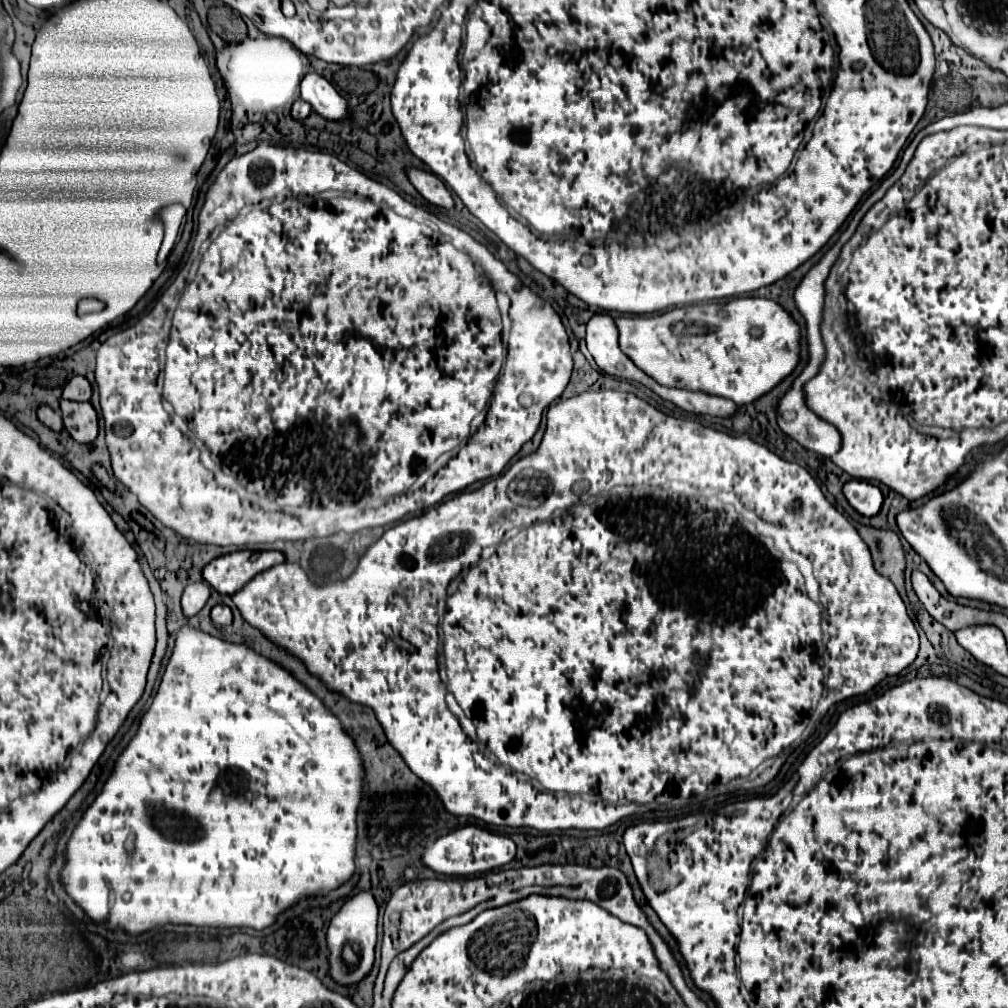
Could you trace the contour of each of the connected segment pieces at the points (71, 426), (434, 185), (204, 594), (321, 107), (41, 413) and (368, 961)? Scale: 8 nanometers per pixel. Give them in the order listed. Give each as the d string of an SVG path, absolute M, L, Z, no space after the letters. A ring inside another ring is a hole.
M62 400L60 408L64 426L76 442L88 444L98 436L98 414L90 402Z
M408 170L410 172L410 182L414 184L414 188L430 202L430 204L436 204L440 208L446 208L446 210L454 210L454 200L448 192L448 188L444 186L444 182L440 178L436 178L434 174L430 172L424 172L424 170Z
M194 582L194 584L188 584L184 594L182 594L182 610L186 616L194 616L202 610L202 606L206 604L208 600L208 584L204 582Z
M306 74L302 80L302 100L324 118L346 118L346 100L320 74Z
M42 404L40 408L38 408L38 420L42 422L42 424L46 424L50 430L54 430L54 432L58 432L58 430L62 430L62 418L50 408L50 406L46 406L46 404Z
M358 892L348 896L340 910L334 914L328 926L328 948L330 948L330 974L338 984L356 984L372 968L378 928L378 906L370 892Z

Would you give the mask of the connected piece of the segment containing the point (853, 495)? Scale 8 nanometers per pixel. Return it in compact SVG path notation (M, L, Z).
M850 480L844 484L844 496L850 506L860 512L862 516L878 514L882 506L882 492L874 484L866 480Z

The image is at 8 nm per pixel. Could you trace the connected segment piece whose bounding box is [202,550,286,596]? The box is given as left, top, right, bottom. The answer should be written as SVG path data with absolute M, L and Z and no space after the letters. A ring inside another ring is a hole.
M238 550L206 564L202 576L214 590L232 596L242 586L246 586L256 574L276 564L282 564L284 560L286 556L278 550Z

